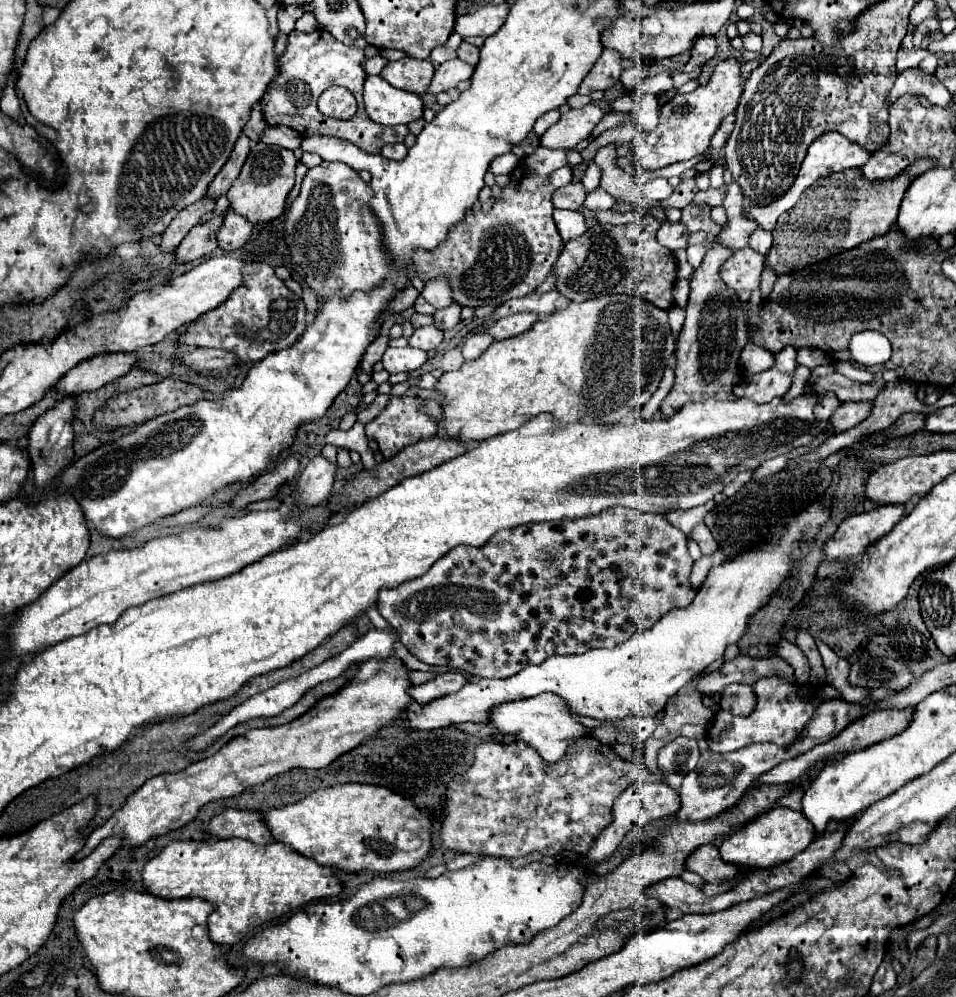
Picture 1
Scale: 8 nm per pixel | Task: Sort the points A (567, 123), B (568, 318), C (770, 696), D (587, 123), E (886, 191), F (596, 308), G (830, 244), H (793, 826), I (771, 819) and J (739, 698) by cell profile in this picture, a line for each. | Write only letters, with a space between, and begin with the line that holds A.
A D
B F
C
E G
H I
J

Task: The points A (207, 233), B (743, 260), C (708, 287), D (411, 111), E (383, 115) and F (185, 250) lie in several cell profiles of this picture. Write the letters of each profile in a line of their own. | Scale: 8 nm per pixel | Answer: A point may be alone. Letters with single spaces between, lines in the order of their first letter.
A F
B
C
D E

